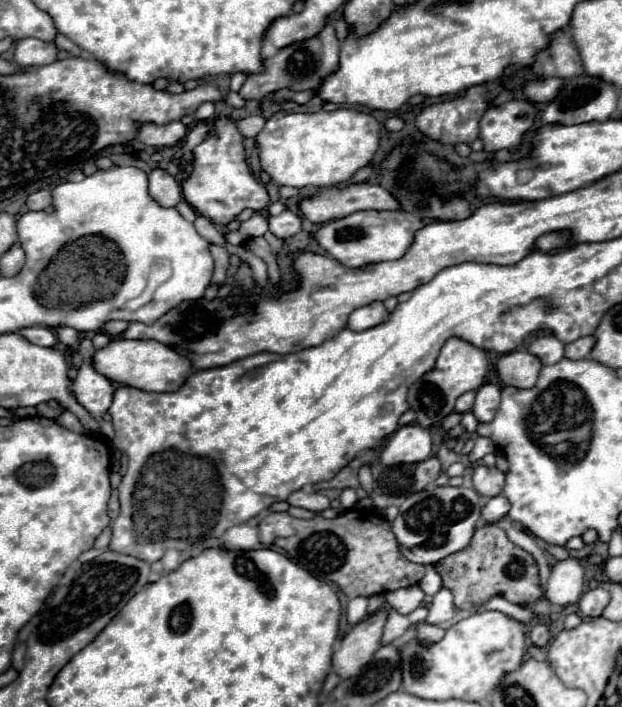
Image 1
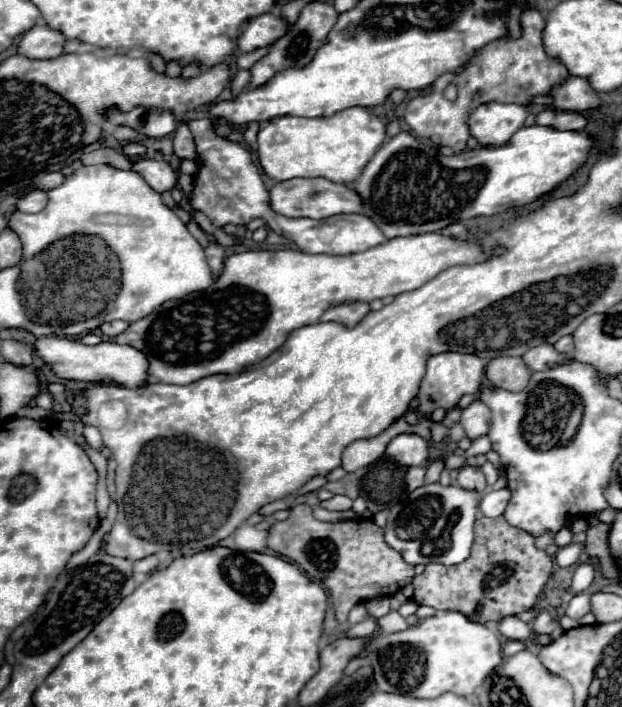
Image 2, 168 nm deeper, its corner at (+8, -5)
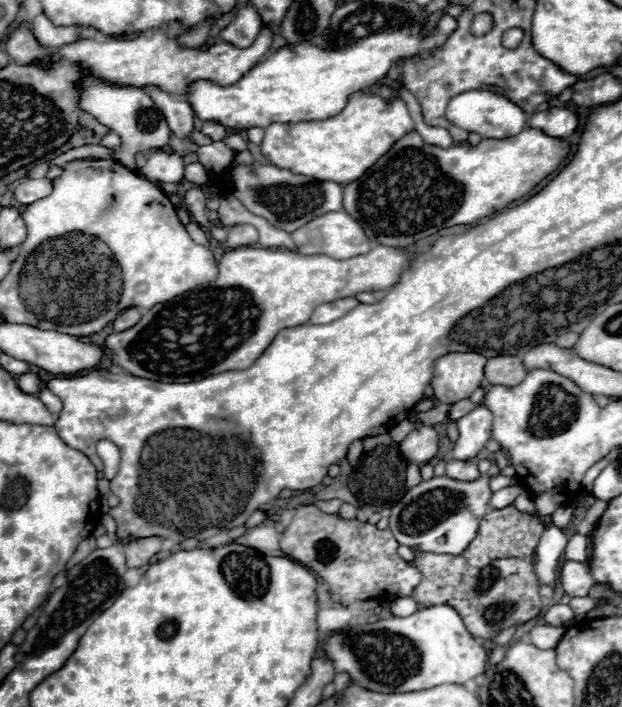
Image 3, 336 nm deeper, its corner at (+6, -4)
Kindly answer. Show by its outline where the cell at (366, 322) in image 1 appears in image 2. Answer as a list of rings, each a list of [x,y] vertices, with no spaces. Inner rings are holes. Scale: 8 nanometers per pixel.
[[[352,302],[352,304],[338,304],[328,308],[322,314],[322,322],[350,322],[350,326],[354,326],[354,322],[358,322],[358,318],[364,318],[370,312],[370,306],[366,302]]]

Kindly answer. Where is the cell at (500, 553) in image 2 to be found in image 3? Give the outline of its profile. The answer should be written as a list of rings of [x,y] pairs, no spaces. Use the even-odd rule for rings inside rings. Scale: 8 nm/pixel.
[[[514,505],[486,513],[476,539],[462,555],[416,555],[412,563],[420,569],[422,581],[414,589],[412,599],[418,603],[418,609],[432,605],[454,607],[466,629],[478,639],[494,639],[502,629],[536,617],[542,601],[538,595],[540,585],[532,569],[532,553],[544,527],[546,523],[542,519],[520,513]]]

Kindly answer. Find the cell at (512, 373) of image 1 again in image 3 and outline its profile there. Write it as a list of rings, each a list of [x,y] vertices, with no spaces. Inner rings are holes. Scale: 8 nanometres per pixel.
[[[498,355],[498,357],[488,359],[484,375],[486,375],[488,383],[492,383],[492,385],[512,387],[512,385],[518,385],[520,381],[524,381],[528,371],[526,371],[520,357],[516,357],[516,355]]]

